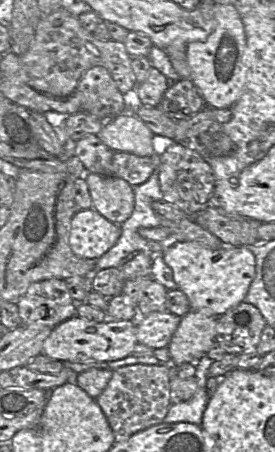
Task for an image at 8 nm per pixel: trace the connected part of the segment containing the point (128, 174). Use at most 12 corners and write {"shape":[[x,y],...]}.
{"shape":[[114,152],[113,175],[131,186],[146,182],[158,155]]}

